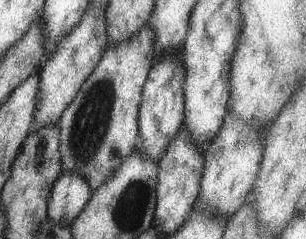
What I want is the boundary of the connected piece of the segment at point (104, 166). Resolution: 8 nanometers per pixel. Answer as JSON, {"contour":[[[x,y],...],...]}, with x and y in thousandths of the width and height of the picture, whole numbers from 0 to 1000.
{"contour":[[[480,100],[415,172],[353,188],[186,510],[203,711],[265,732],[297,803],[386,703],[395,669],[444,611],[461,377],[503,234],[500,146]]]}

